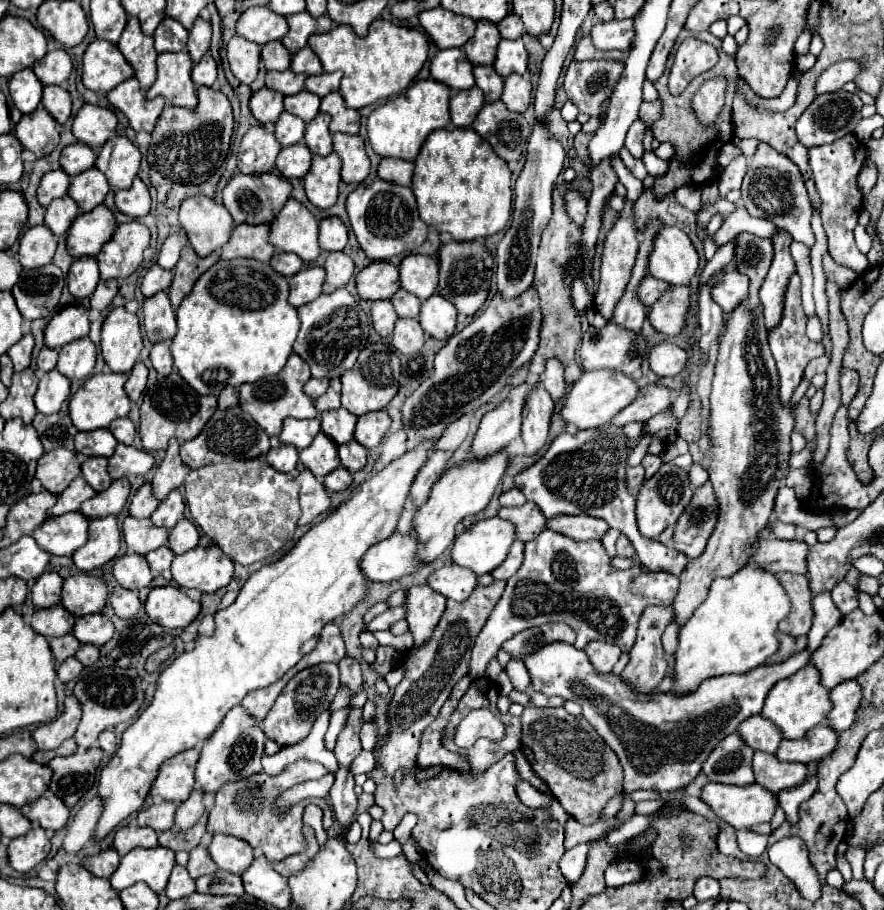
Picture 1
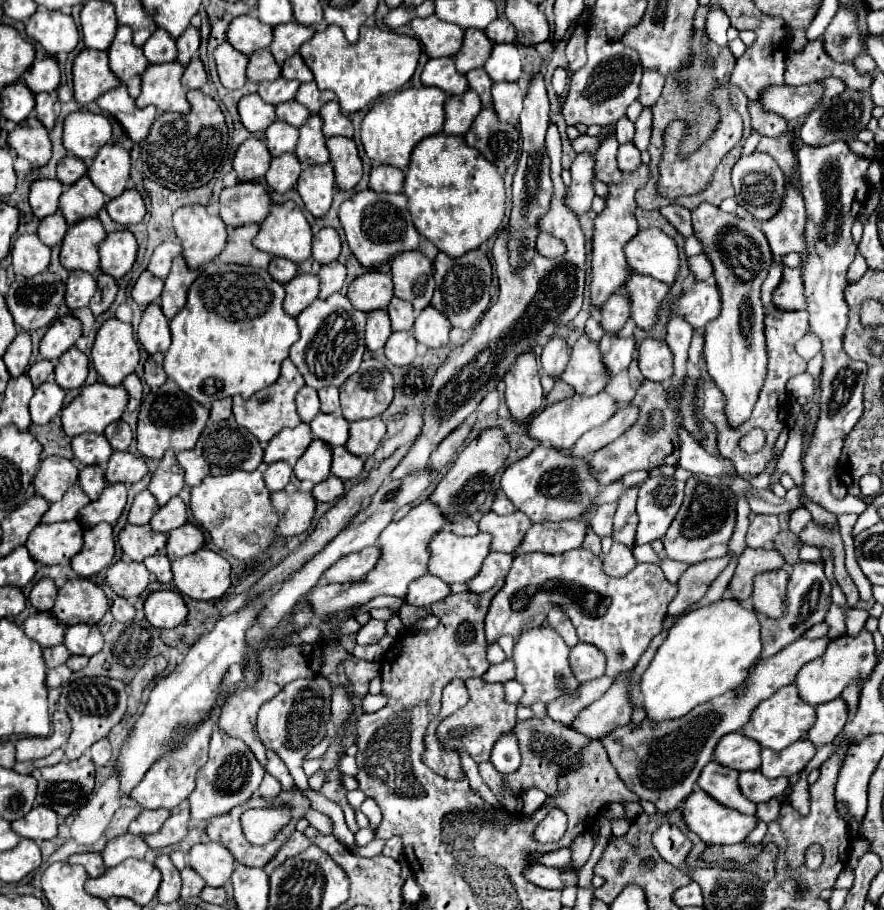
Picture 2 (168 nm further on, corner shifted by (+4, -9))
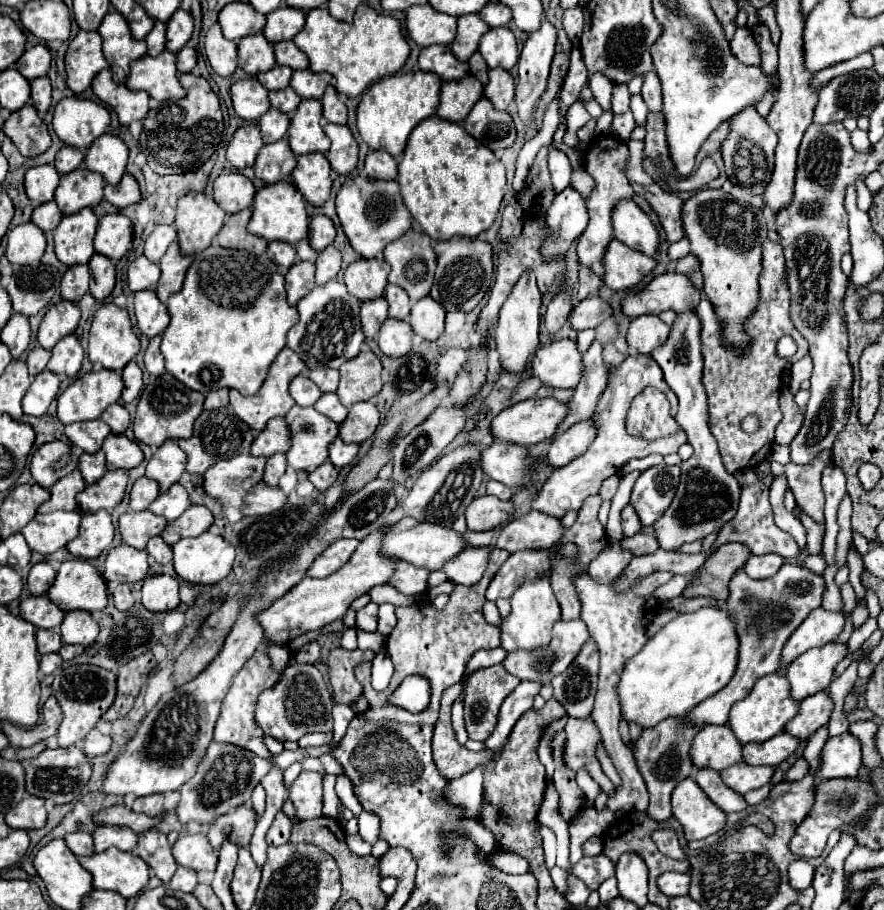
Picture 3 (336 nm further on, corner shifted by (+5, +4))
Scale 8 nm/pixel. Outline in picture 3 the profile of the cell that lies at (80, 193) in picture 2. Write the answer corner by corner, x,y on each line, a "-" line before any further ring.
77,168
61,176
55,190
55,202
63,214
75,214
83,208
93,208
103,198
103,178
87,168

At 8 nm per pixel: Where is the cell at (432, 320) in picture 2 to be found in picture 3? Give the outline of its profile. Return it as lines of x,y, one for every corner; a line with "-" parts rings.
431,296
419,300
413,306
413,318
409,316
413,332
429,342
437,340
443,334
443,320
445,320
445,310

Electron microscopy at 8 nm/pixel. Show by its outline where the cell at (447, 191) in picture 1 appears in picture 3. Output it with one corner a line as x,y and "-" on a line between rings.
429,116
423,120
407,140
407,146
399,161
399,190
403,204
411,212
411,216
421,224
423,232
441,242
449,240
451,236
479,236
485,232
497,218
501,200
503,200
503,190
505,190
505,166
501,160
495,158
487,146
479,146
475,138
471,138
461,124
447,122
439,116

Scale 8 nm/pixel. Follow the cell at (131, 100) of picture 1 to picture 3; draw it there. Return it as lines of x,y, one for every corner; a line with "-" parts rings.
101,70
93,78
91,88
103,104
117,112
123,126
129,126
135,120
143,120
149,112
149,94
143,90
129,90
125,84
115,84
111,80
111,70

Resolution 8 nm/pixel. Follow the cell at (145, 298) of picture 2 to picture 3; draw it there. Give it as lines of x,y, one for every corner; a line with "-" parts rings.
137,256
127,270
127,280
129,280
129,288
133,292
141,292
147,288
155,288
157,280
159,280
159,266
151,260
147,260
145,256

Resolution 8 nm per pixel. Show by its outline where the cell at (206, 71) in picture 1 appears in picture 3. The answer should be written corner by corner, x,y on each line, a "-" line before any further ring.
185,46
183,50
177,52
177,72
191,72
197,64
197,50
191,46

